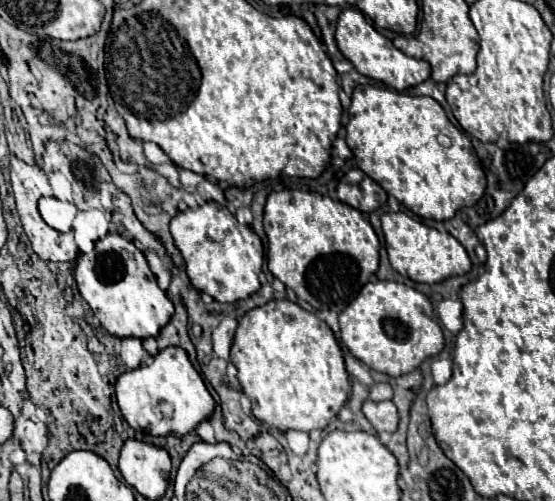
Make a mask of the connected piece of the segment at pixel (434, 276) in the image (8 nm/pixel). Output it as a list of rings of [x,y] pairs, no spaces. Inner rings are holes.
[[[384,213],[380,221],[390,265],[400,275],[410,277],[418,283],[438,283],[448,277],[464,275],[470,271],[472,263],[466,249],[450,233],[440,233],[432,227],[426,227],[424,223],[408,217],[406,213]]]

